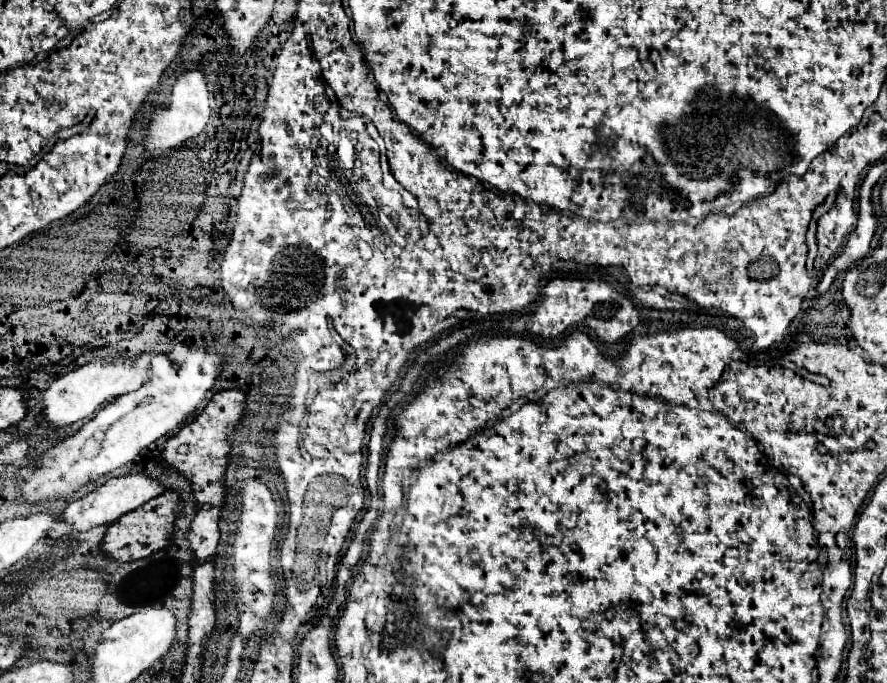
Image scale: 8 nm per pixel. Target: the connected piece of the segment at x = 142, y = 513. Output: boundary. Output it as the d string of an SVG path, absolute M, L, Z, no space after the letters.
M165 491L159 497L155 497L153 501L147 501L145 505L141 505L139 509L133 509L131 513L125 513L119 521L109 525L109 531L103 537L101 543L101 551L117 563L127 563L127 561L137 561L137 559L145 559L151 553L163 549L169 541L169 535L173 531L173 521L175 521L175 513L183 507L183 503L179 501L179 495L175 491Z

